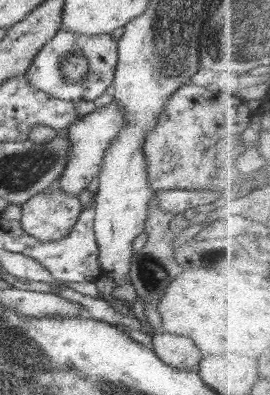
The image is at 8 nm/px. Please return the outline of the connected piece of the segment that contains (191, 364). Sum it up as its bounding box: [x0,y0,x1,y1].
[150,333,204,369]

